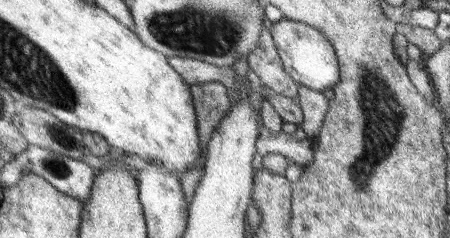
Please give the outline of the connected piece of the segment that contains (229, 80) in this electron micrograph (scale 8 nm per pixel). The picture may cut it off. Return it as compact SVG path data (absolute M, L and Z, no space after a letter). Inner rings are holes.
M168 57L168 61L172 69L179 73L189 86L219 81L229 89L230 95L244 91L244 85L250 87L248 78L245 81L237 79L235 71L229 65L218 67L205 61L186 57Z

